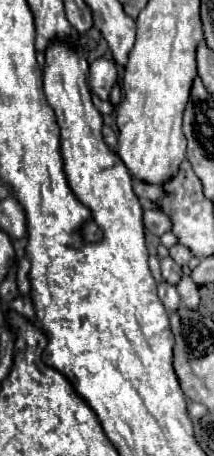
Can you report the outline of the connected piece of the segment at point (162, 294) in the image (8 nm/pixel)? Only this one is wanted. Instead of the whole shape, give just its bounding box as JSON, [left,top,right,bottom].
[159,280,181,312]

